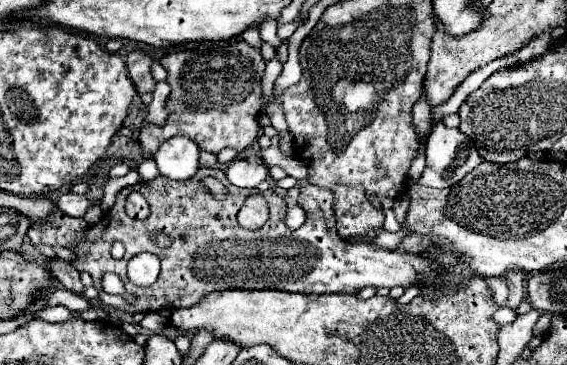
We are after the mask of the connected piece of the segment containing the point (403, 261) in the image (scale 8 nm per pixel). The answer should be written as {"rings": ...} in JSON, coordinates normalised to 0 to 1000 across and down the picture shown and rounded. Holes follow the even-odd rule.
{"rings":[[[354,460],[354,466],[347,466],[347,477],[340,488],[319,493],[319,499],[316,493],[291,493],[287,482],[277,482],[266,499],[245,499],[245,504],[238,504],[231,515],[217,515],[210,526],[199,570],[189,575],[171,614],[153,619],[146,647],[139,658],[132,658],[129,674],[122,674],[122,685],[136,701],[122,723],[132,729],[139,745],[153,740],[160,751],[164,778],[175,795],[175,822],[182,833],[199,838],[206,849],[220,849],[228,860],[235,860],[235,855],[280,855],[280,849],[291,849],[298,838],[302,844],[333,844],[333,838],[344,838],[362,805],[379,800],[379,795],[393,795],[393,789],[443,789],[443,795],[481,789],[481,795],[531,800],[531,805],[573,805],[573,800],[626,805],[626,800],[633,800],[644,784],[661,784],[661,789],[668,789],[668,784],[683,784],[683,789],[714,784],[718,789],[718,784],[725,784],[732,773],[750,773],[750,778],[771,773],[771,734],[760,718],[753,718],[743,701],[735,701],[735,696],[700,690],[700,685],[672,685],[672,679],[661,679],[661,674],[644,668],[644,663],[619,663],[619,658],[598,652],[598,641],[591,630],[591,597],[587,597],[587,532],[580,521],[573,521],[573,515],[563,515],[563,510],[552,510],[552,504],[541,504],[541,510],[531,515],[527,564],[541,581],[541,603],[538,603],[538,614],[527,630],[517,630],[517,636],[503,625],[503,575],[506,575],[503,542],[496,542],[481,521],[460,526],[460,537],[471,548],[474,581],[478,581],[474,603],[467,608],[467,619],[457,625],[457,630],[432,630],[429,619],[422,619],[418,586],[422,586],[422,570],[429,564],[429,553],[432,553],[432,542],[439,532],[443,532],[439,521],[425,521],[425,515],[414,515],[411,504],[404,504],[397,493],[397,471],[383,466],[383,460]],[[362,482],[376,482],[376,488],[390,493],[400,510],[404,537],[386,553],[372,532],[365,532],[351,510],[351,493],[362,488]],[[231,521],[249,526],[256,537],[256,548],[263,553],[263,570],[266,570],[263,597],[242,603],[242,597],[228,597],[224,592],[220,542],[224,542],[224,532]],[[273,636],[277,641],[295,641],[302,652],[302,674],[295,674],[287,685],[277,679],[273,663],[270,663]],[[203,658],[210,658],[220,674],[220,685],[224,685],[213,712],[203,712],[192,696],[192,679],[196,679],[196,668]],[[245,690],[266,690],[266,696],[273,696],[284,712],[280,762],[263,789],[245,789],[245,784],[231,778],[228,762],[224,762],[224,740],[220,740],[224,718],[228,718],[231,701],[238,701]],[[185,745],[206,751],[217,767],[220,795],[228,805],[238,805],[245,816],[245,827],[235,838],[235,833],[224,833],[217,811],[182,800],[178,756]]]}

